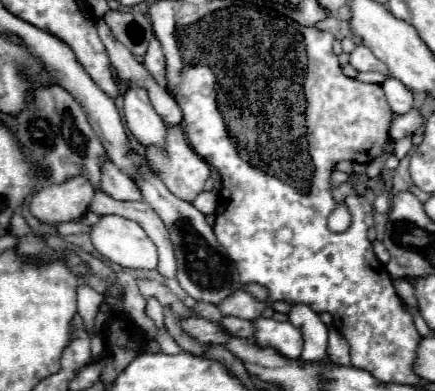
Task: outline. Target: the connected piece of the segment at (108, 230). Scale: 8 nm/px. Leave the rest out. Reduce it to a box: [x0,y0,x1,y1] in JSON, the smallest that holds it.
[89,216,157,270]

